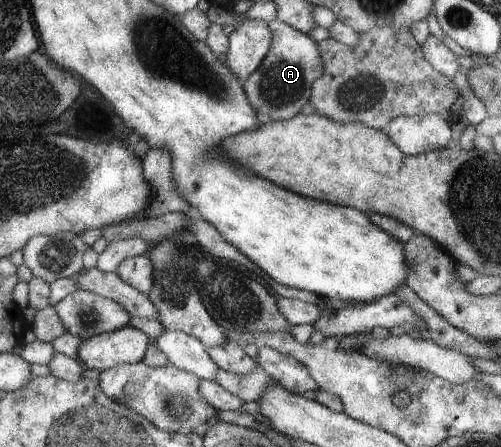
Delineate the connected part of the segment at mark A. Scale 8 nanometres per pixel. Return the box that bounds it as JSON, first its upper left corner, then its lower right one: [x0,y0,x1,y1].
[241,19,322,119]

